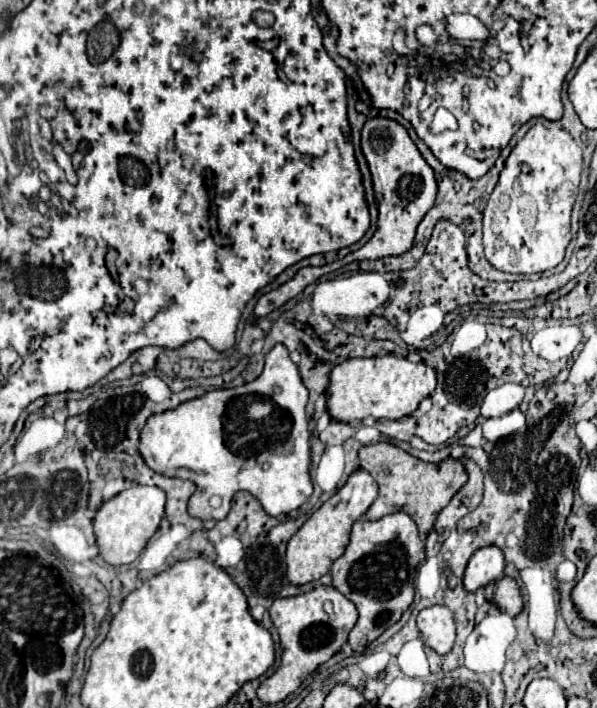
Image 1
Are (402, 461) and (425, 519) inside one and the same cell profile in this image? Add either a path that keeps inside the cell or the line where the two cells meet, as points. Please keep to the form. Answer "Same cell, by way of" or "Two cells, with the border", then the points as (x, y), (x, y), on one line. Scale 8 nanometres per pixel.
Same cell, by way of (424, 489)

